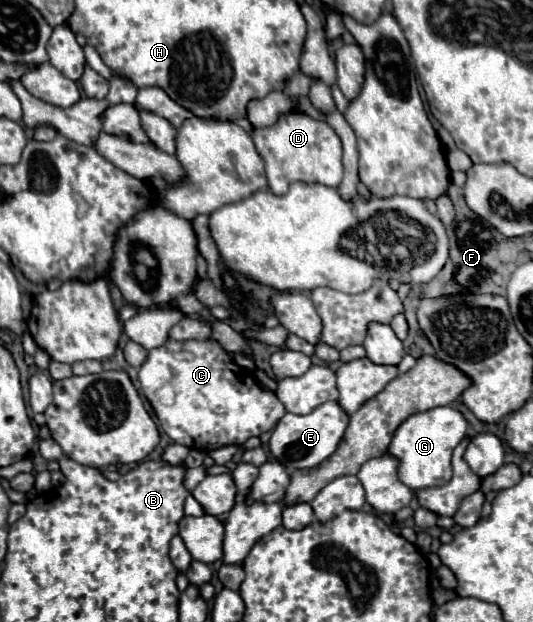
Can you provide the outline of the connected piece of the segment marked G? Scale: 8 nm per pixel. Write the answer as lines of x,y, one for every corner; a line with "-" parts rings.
438,406
426,412
412,414
394,432
388,452
400,460
398,476
410,490
420,490
428,486
442,486
452,478
450,458
454,448
466,438
468,422
460,410
452,406

